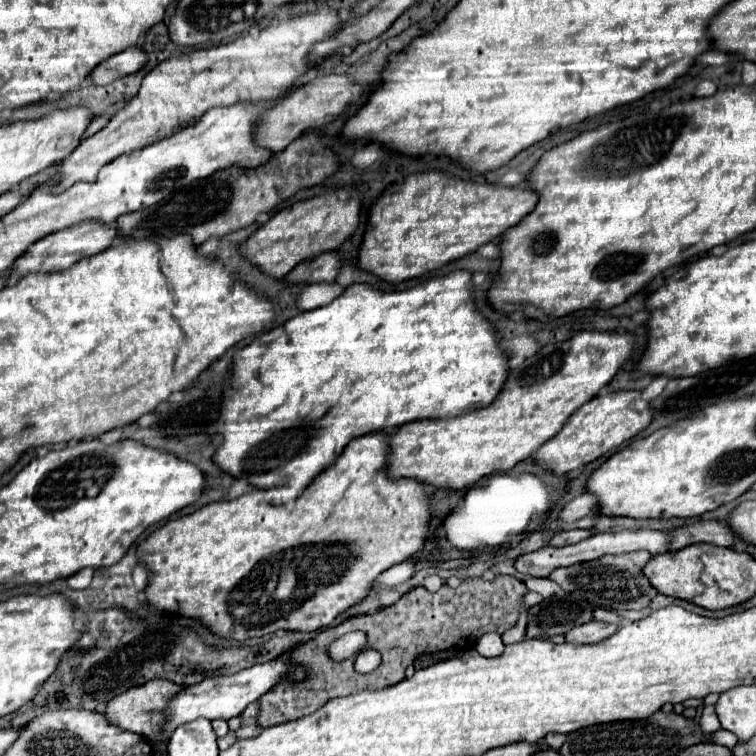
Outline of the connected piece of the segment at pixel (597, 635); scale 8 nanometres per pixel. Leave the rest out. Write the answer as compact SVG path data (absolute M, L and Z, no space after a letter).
M591 620L587 624L573 628L573 632L567 632L565 638L567 638L567 642L573 642L573 644L597 644L597 642L603 642L605 638L613 636L615 632L617 632L617 624Z

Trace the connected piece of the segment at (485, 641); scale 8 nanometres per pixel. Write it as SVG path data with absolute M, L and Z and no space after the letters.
M485 634L485 636L481 636L481 640L477 642L475 648L477 648L477 652L479 652L481 656L487 656L487 658L499 656L499 654L503 654L503 650L505 650L499 634Z

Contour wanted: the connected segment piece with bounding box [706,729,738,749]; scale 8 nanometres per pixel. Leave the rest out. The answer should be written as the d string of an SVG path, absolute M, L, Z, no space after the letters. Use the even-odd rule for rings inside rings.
M719 729L715 733L706 736L712 743L726 746L729 749L732 749L738 743L738 738L733 733L723 729Z

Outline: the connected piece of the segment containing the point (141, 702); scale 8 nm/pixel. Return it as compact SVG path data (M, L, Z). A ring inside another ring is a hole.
M149 680L141 686L135 686L127 692L123 692L121 696L113 698L113 702L107 704L107 710L105 710L105 716L117 724L119 728L123 730L131 730L131 732L137 732L137 734L143 734L143 736L153 736L159 732L161 724L163 724L163 712L167 710L169 706L169 700L175 698L179 692L181 692L183 686L171 682L171 680Z

